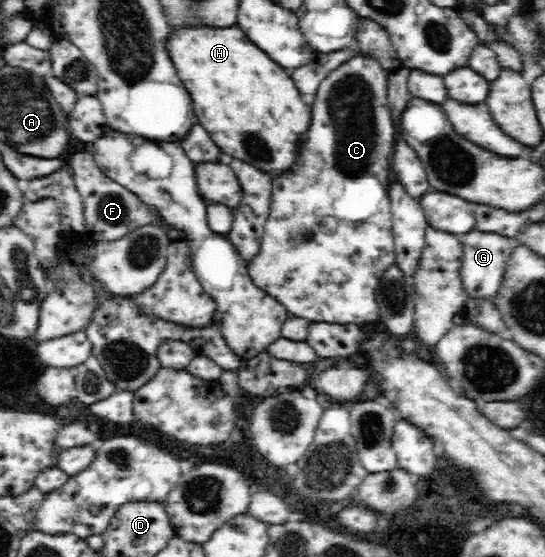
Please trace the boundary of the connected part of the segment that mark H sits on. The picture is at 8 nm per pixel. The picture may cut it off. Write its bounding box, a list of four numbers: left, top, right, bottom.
[165,24,308,176]

